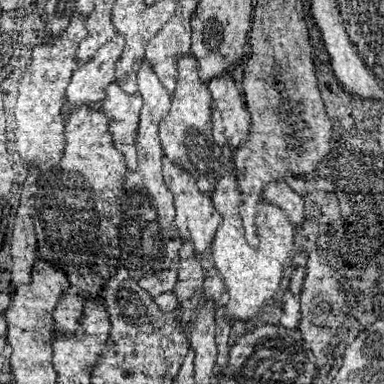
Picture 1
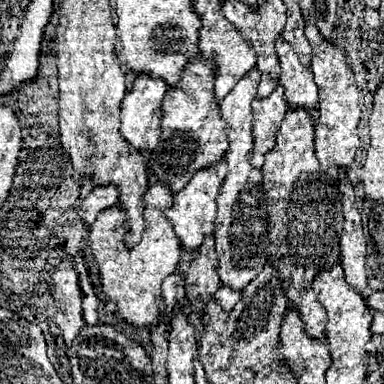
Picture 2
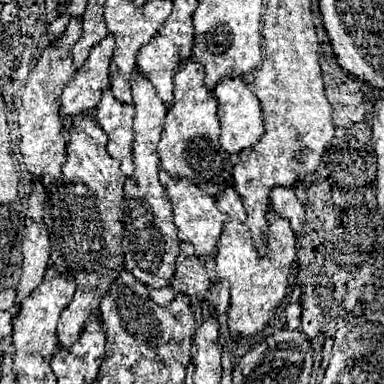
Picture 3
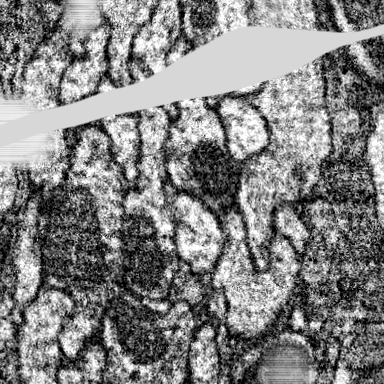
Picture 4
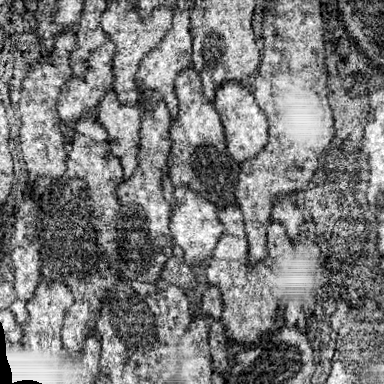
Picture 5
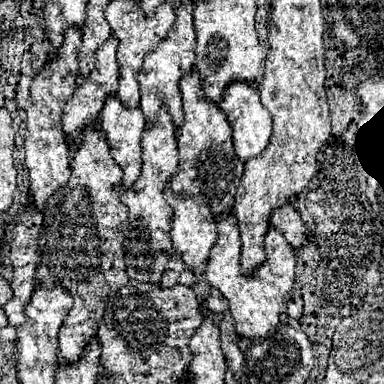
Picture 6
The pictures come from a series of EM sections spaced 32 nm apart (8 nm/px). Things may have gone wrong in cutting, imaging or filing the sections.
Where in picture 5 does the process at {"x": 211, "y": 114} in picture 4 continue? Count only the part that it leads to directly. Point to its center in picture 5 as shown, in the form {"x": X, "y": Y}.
{"x": 200, "y": 160}

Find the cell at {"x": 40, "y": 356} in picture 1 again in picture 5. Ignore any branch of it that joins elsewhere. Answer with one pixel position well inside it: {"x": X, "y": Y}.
{"x": 43, "y": 337}

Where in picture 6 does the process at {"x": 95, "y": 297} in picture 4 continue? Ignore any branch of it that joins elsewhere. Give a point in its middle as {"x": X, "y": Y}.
{"x": 82, "y": 236}

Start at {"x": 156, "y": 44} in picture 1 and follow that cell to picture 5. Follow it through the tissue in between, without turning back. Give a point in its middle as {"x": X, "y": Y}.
{"x": 173, "y": 56}

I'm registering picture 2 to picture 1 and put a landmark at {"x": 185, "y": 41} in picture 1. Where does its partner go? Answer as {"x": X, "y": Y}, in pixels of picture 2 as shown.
{"x": 208, "y": 42}

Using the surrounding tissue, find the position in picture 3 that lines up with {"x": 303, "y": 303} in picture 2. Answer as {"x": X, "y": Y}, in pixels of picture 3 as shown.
{"x": 83, "y": 303}

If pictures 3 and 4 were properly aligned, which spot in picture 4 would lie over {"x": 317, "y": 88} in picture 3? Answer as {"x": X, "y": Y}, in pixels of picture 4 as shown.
{"x": 318, "y": 99}

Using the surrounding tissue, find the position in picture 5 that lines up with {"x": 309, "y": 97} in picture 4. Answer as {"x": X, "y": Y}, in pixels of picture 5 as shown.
{"x": 308, "y": 87}

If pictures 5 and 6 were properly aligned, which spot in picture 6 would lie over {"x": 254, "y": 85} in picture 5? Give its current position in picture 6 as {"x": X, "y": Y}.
{"x": 258, "y": 83}

